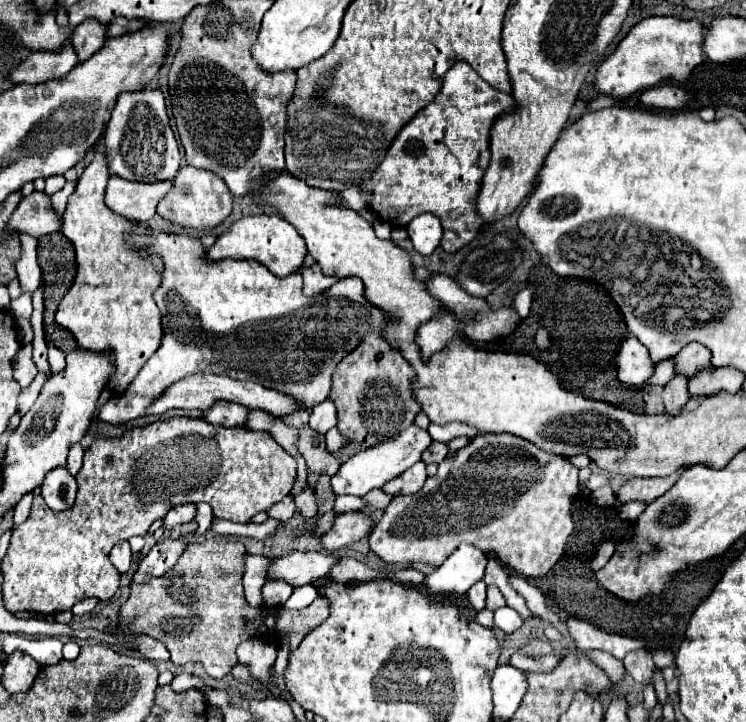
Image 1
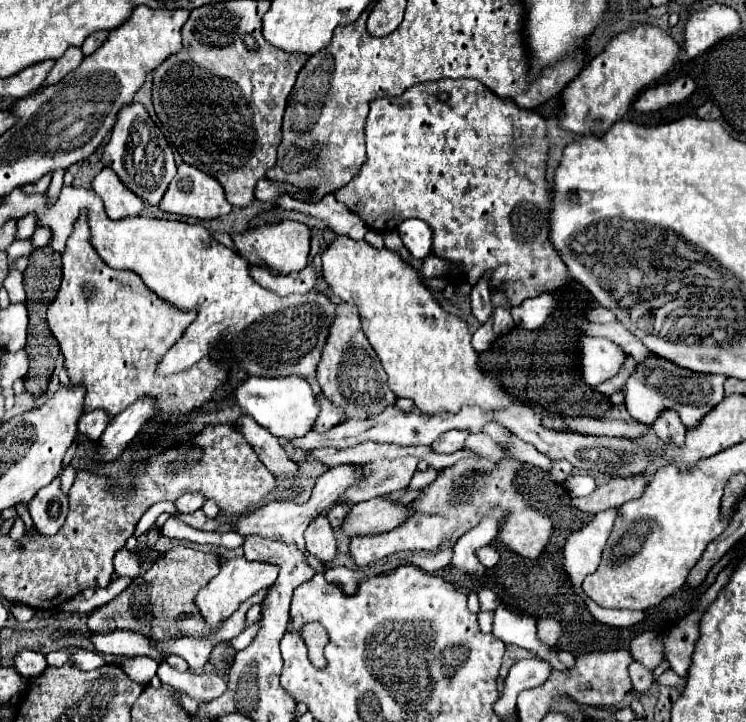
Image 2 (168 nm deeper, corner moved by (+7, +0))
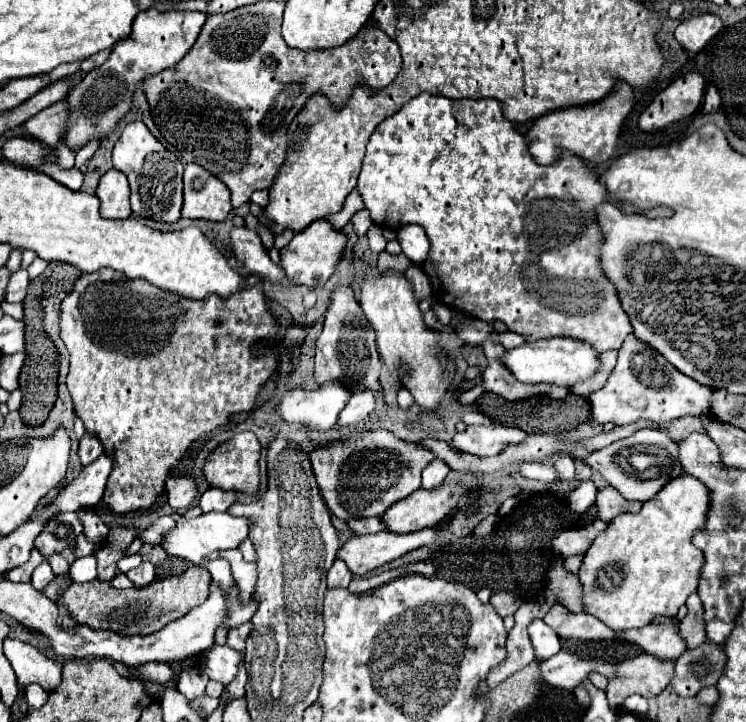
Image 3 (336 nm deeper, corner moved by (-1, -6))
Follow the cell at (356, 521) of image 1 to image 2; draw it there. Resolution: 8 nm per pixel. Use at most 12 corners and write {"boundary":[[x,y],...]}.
{"boundary":[[372,498],[350,506],[340,530],[350,538],[390,532],[404,504]]}

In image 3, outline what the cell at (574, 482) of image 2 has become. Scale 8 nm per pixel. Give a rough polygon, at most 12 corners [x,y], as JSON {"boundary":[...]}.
{"boundary":[[592,480],[568,496],[570,510],[578,514],[594,504],[596,486]]}

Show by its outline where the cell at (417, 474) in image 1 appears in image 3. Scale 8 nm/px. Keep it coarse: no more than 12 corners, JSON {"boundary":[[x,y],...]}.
{"boundary":[[384,428],[310,452],[344,522],[384,514],[434,458]]}

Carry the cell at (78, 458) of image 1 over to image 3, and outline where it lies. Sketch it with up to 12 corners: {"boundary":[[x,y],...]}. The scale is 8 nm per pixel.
{"boundary":[[78,510],[84,536],[102,544],[108,536],[106,524],[88,510]]}

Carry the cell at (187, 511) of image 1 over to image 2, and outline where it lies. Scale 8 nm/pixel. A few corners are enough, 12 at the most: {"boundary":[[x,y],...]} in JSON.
{"boundary":[[184,494],[176,504],[178,512],[190,512],[202,508],[202,494]]}

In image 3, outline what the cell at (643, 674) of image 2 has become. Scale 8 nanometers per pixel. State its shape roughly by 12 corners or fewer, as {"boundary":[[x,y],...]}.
{"boundary":[[704,642],[676,660],[670,686],[682,698],[714,686],[724,650]]}

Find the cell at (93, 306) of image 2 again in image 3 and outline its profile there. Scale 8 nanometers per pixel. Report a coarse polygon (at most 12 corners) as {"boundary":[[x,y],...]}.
{"boundary":[[102,268],[60,304],[66,384],[152,508],[278,366],[264,280],[196,302]]}

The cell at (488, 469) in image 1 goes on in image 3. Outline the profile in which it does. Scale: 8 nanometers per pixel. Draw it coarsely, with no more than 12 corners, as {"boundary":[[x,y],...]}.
{"boundary":[[436,528],[412,534],[354,534],[338,550],[364,576],[410,550],[434,544]]}

